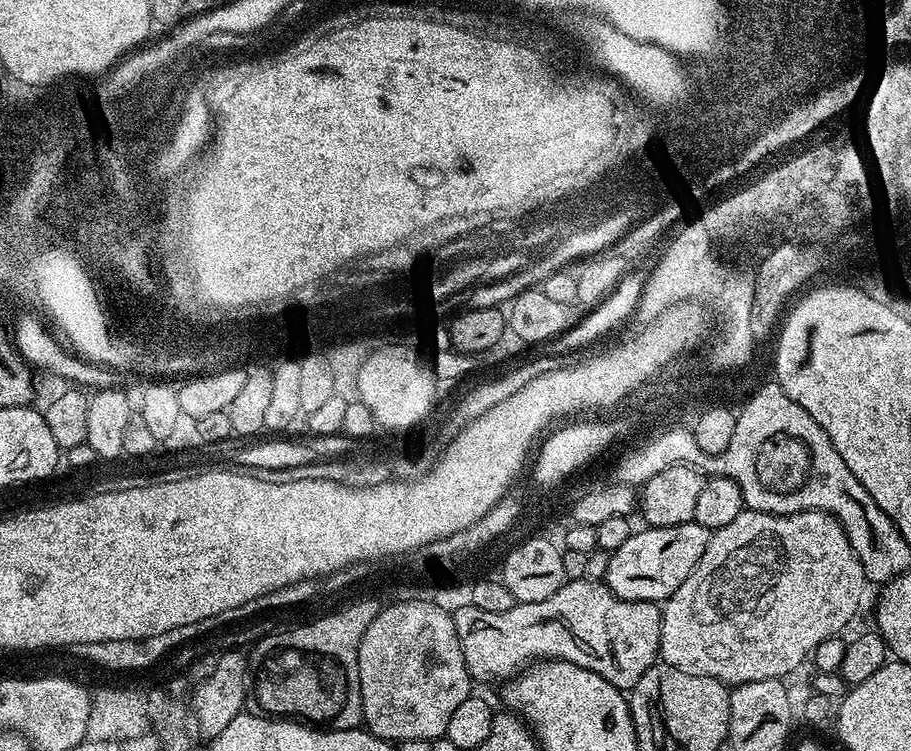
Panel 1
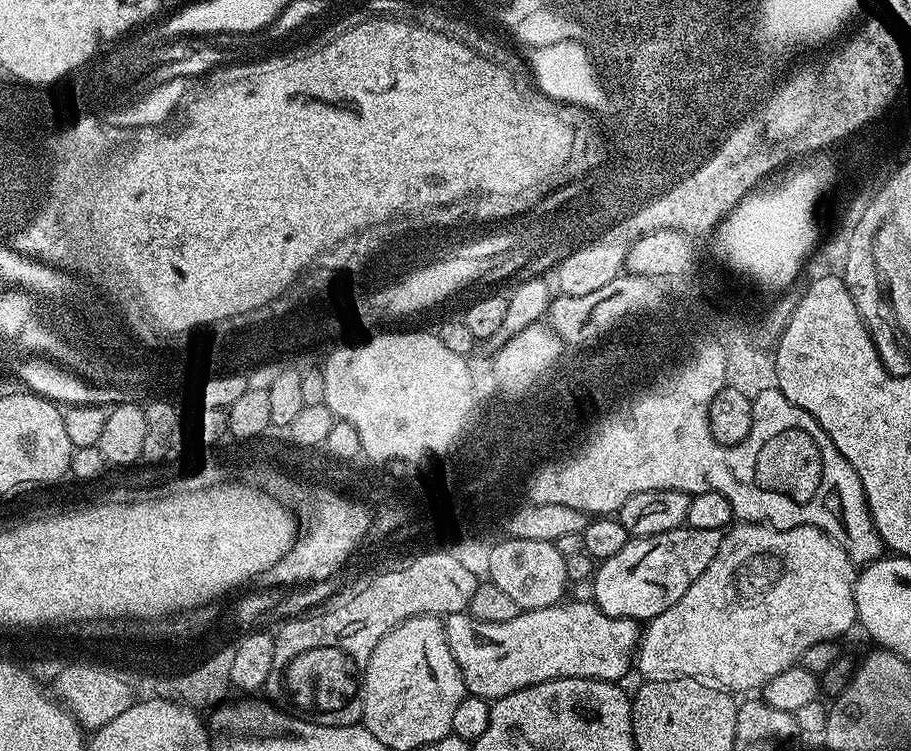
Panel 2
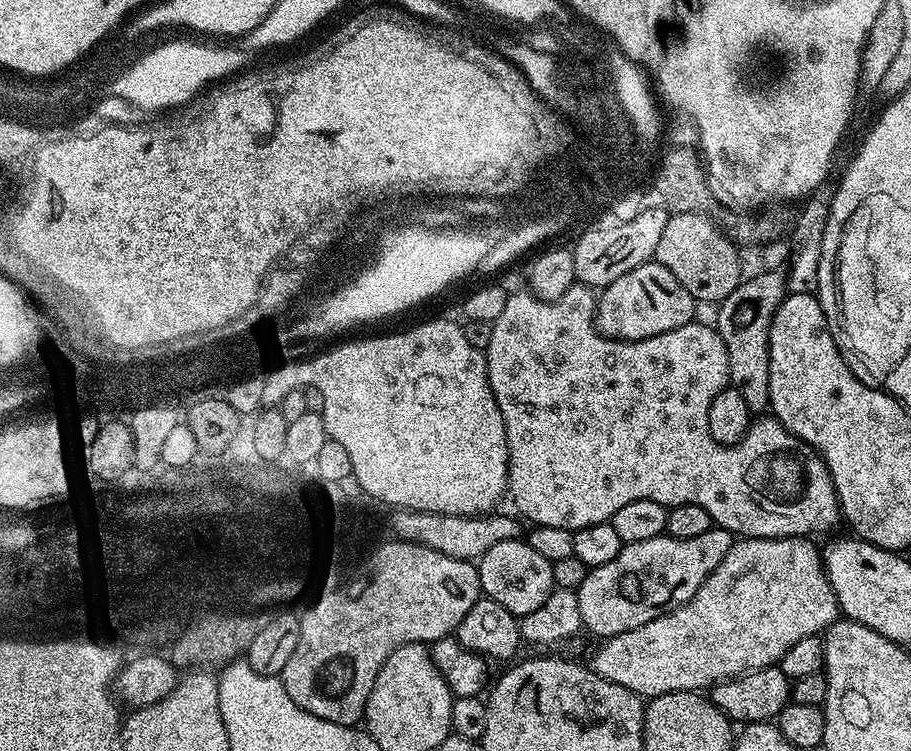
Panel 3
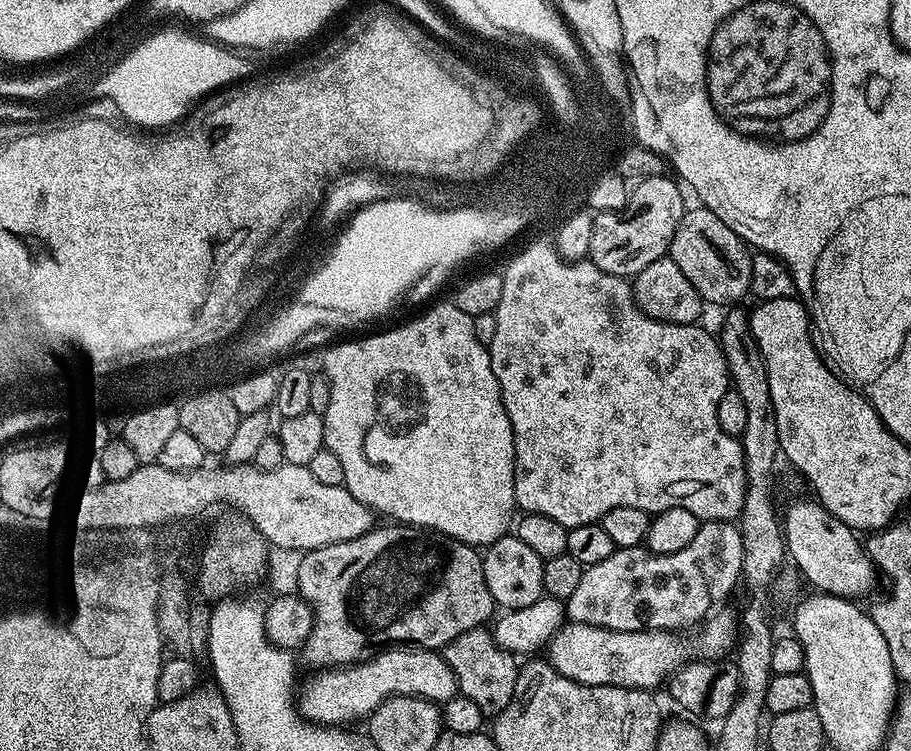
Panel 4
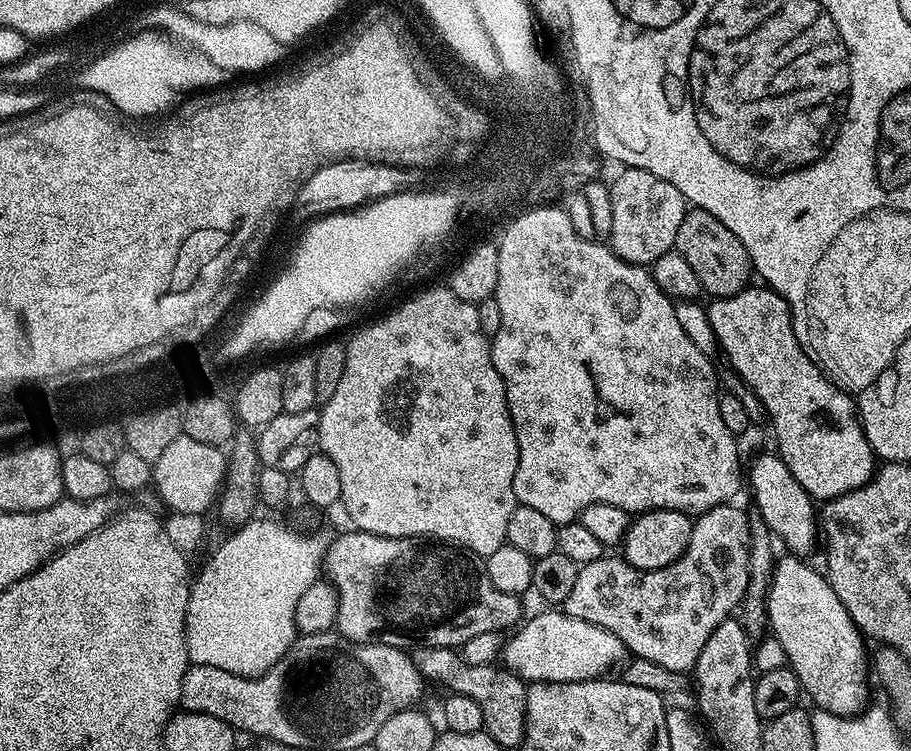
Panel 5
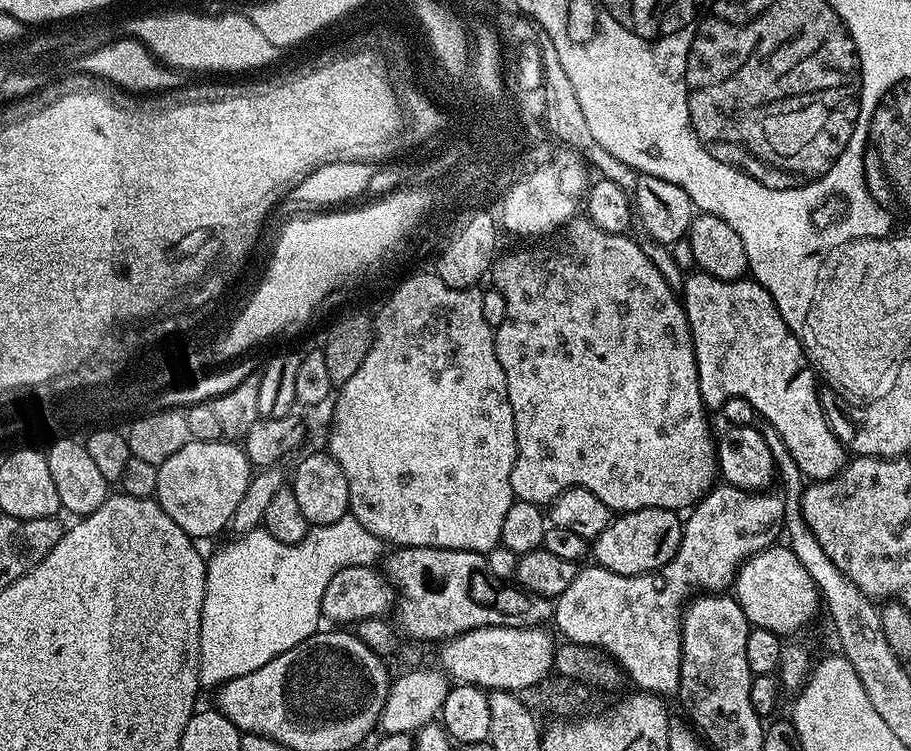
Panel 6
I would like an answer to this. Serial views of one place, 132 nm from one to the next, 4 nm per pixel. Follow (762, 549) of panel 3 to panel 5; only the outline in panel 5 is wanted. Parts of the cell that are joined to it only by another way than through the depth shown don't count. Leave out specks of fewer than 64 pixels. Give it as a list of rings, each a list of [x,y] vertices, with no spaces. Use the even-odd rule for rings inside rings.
[[[544,610],[523,621],[503,641],[503,667],[525,682],[574,682],[594,680],[605,675],[611,664],[625,659],[624,643],[610,630],[594,626],[582,618],[574,618],[560,610]],[[528,620],[528,621],[527,621]],[[624,656],[624,657],[623,657]],[[621,659],[621,660],[620,660]],[[620,660],[620,661],[619,661]]]

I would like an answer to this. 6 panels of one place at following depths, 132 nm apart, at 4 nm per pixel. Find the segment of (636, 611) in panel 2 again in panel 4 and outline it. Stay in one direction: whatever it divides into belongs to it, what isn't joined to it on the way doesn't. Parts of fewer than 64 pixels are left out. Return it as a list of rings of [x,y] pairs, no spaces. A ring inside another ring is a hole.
[[[705,520],[690,546],[674,554],[654,554],[647,547],[618,548],[606,562],[589,564],[578,582],[574,594],[566,602],[567,619],[574,624],[589,624],[595,628],[609,628],[619,632],[645,630],[695,629],[742,580],[742,534],[731,520]]]

